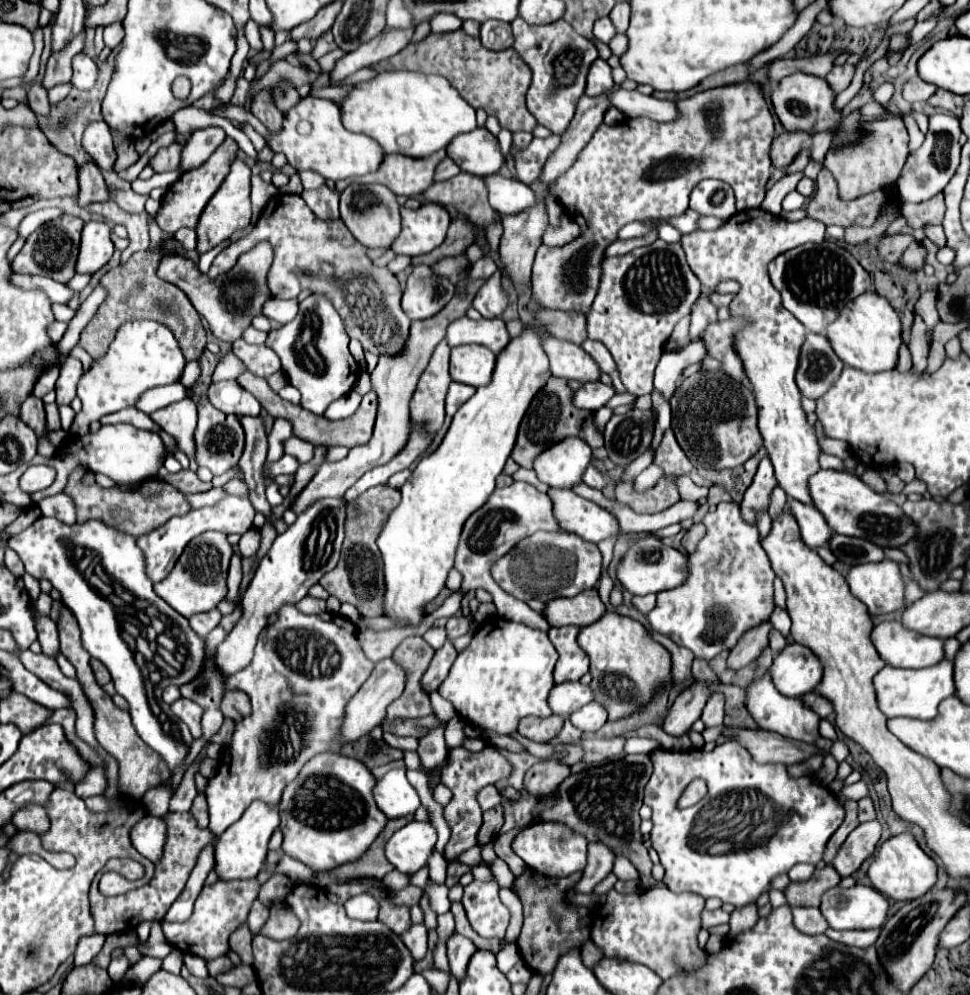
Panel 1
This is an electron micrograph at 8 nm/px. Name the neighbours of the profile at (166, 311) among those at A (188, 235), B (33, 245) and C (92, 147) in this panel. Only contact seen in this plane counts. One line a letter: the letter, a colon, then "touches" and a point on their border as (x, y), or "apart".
A: touches (180, 242)
B: apart
C: apart

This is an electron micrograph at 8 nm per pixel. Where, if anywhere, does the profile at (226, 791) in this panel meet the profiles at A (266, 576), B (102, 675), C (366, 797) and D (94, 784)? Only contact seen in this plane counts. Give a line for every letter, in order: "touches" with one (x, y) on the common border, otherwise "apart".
A: touches (253, 652)
B: apart
C: touches (302, 768)
D: apart

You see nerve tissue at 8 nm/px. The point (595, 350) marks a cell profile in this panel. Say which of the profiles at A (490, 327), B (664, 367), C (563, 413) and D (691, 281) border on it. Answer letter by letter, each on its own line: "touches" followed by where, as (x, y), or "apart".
A: apart
B: apart
C: apart
D: touches (612, 359)

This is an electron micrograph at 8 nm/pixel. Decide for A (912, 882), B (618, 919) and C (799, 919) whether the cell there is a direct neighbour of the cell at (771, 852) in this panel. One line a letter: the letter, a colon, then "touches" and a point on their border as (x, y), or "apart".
A: apart
B: touches (684, 891)
C: apart

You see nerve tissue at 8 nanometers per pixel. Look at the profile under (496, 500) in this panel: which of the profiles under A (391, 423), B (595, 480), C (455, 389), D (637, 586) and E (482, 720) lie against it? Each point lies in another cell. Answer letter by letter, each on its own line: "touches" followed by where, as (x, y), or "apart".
A: apart
B: apart
C: apart
D: apart
E: touches (521, 623)

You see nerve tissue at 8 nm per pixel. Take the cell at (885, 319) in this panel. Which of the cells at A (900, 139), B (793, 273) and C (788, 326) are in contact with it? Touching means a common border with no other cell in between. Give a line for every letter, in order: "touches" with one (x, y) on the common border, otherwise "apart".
A: apart
B: touches (845, 307)
C: apart

